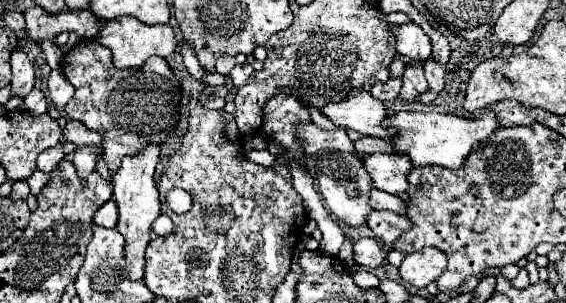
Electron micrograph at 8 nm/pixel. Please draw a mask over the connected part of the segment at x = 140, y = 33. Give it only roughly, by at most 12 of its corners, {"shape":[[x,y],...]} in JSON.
{"shape":[[134,17],[108,21],[96,35],[118,69],[170,57],[172,27]]}

